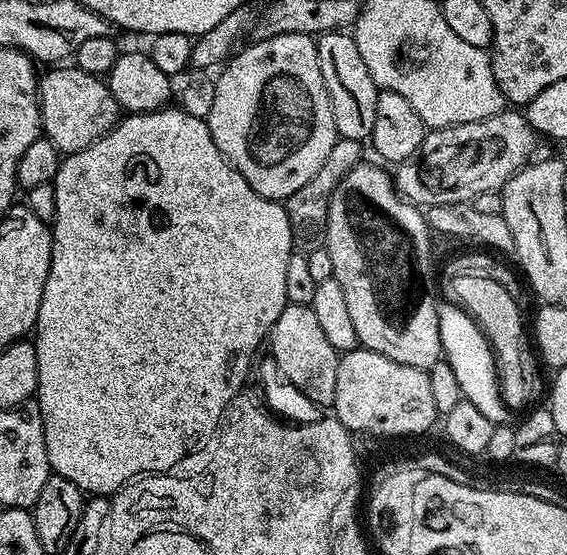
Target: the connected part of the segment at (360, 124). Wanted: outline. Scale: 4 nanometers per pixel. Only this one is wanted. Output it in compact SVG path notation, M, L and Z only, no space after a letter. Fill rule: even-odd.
M337 29L317 35L316 41L320 72L324 76L339 138L351 138L357 142L369 139L372 124L376 124L376 100L380 86L375 82L374 74L368 72L364 56L360 56L357 37L353 33Z

